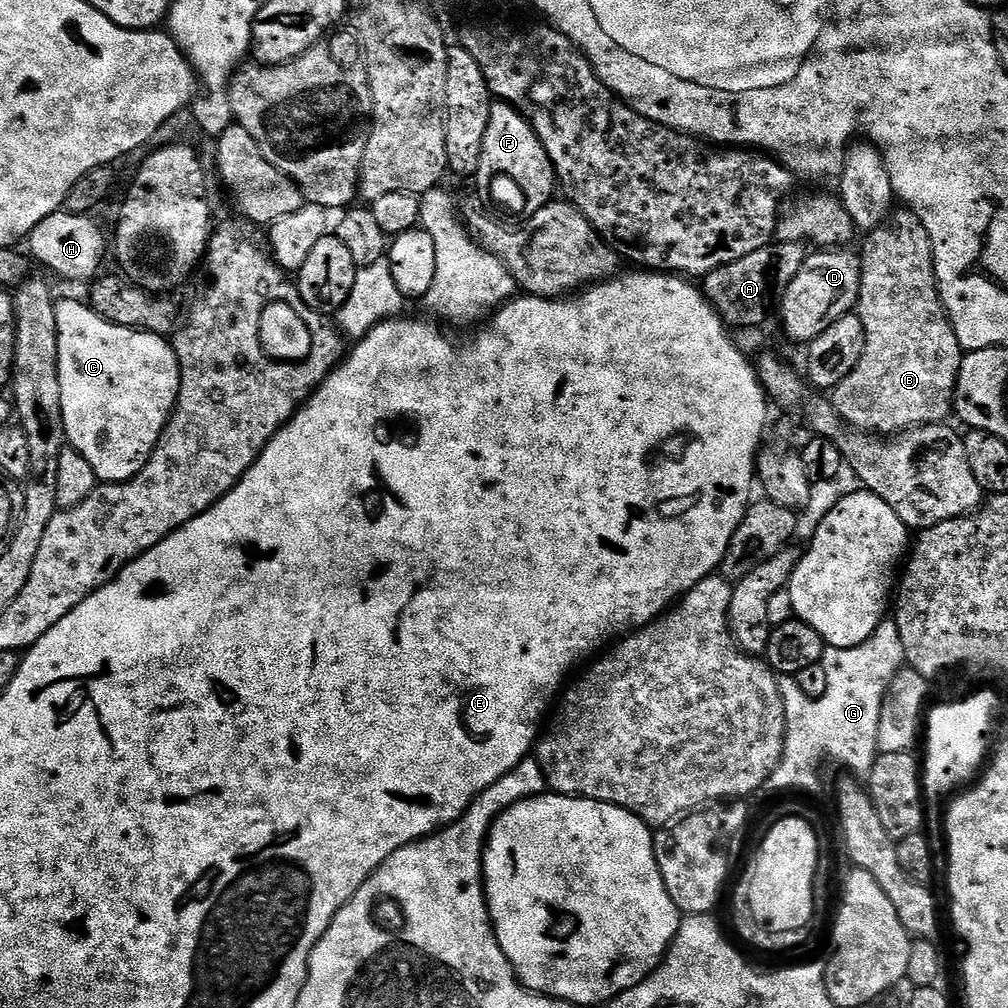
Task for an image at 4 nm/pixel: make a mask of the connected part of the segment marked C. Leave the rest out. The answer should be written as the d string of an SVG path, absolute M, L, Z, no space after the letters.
M57 299L54 310L54 322L58 322L58 386L62 390L64 438L94 466L97 481L121 484L143 470L168 424L180 393L178 358L165 337L111 324L80 300Z

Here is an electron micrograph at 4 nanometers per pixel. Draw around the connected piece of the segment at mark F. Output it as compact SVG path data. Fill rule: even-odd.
M503 102L493 103L490 110L490 126L486 126L486 138L482 142L482 162L474 177L476 192L482 199L492 196L492 183L499 176L509 176L520 191L520 201L512 208L513 221L523 222L529 216L538 214L554 198L557 191L556 171L552 169L550 158L538 138L538 134L528 125L528 120L518 111Z

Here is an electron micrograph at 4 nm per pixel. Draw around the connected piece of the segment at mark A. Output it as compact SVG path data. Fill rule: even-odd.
M775 241L736 262L727 263L702 278L702 291L709 304L731 329L765 325L770 306L783 295L808 255L803 243Z

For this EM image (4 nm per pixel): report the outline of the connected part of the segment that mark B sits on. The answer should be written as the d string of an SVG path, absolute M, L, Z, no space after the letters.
M900 206L889 212L887 220L869 231L863 238L865 238L864 249L859 249L858 252L861 262L861 288L854 312L860 316L862 326L865 327L866 346L862 358L858 358L858 366L854 370L850 370L850 374L846 374L846 378L842 378L842 382L837 388L831 389L832 405L838 410L845 410L844 408L940 408L942 415L951 417L954 412L956 379L966 353L958 342L958 334L954 334L954 326L948 320L944 307L940 305L930 234L926 234L926 226L922 226L920 219L909 208Z

